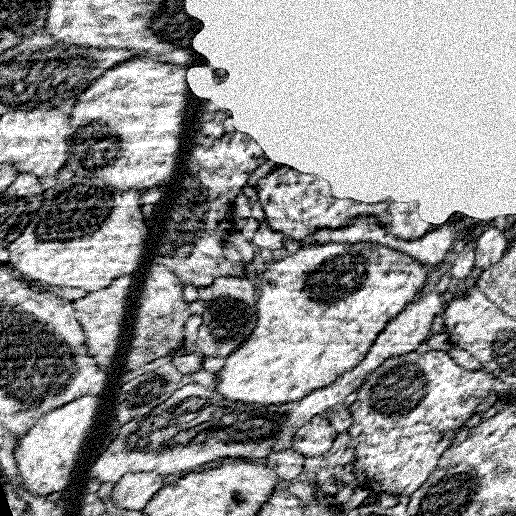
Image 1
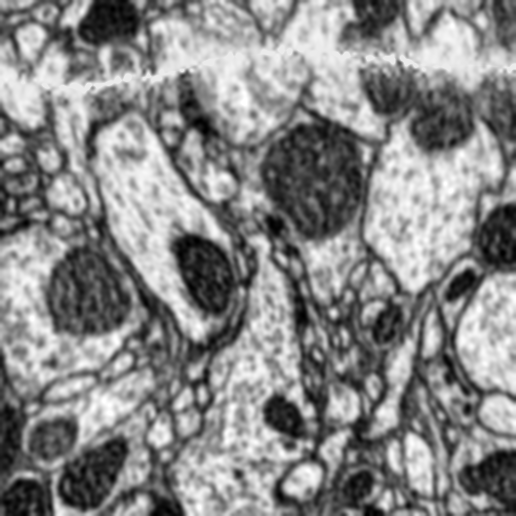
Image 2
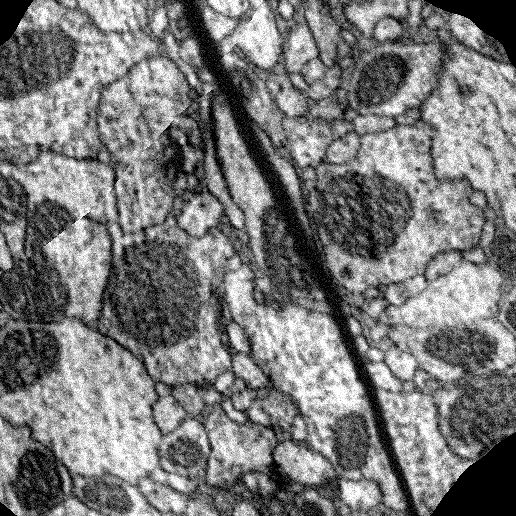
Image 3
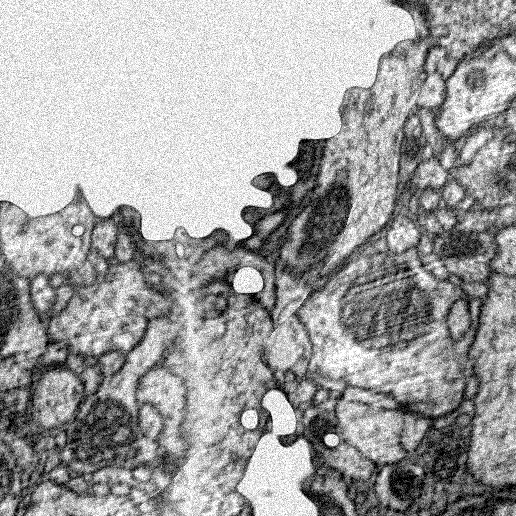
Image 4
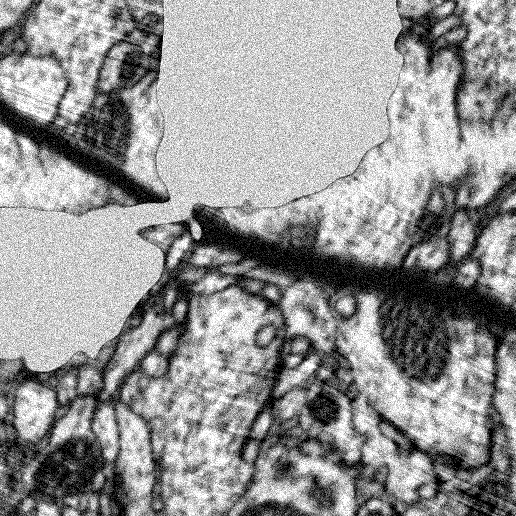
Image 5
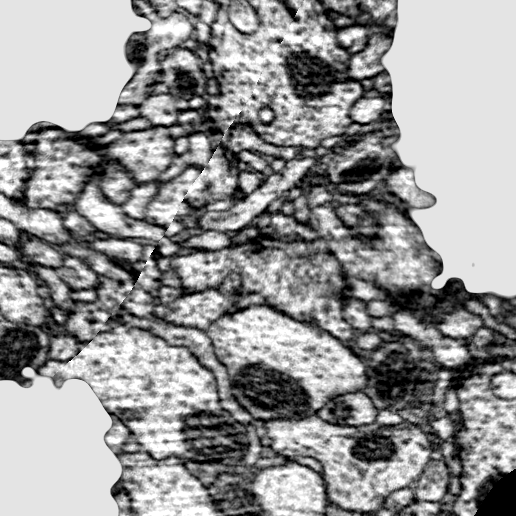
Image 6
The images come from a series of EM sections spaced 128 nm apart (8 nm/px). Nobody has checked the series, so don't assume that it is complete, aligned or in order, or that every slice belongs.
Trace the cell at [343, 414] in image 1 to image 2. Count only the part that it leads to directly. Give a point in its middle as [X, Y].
[61, 225]

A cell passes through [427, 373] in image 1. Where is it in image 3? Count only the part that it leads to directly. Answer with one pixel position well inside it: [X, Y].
[363, 252]

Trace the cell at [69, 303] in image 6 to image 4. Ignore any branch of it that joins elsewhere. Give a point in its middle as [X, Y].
[149, 422]

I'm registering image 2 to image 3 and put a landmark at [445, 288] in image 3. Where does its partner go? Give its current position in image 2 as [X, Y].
[76, 409]

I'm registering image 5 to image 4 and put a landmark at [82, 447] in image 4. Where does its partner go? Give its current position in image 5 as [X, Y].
[55, 466]

